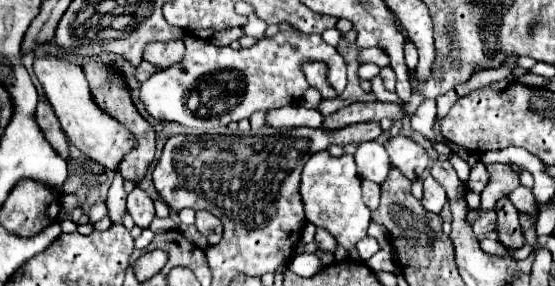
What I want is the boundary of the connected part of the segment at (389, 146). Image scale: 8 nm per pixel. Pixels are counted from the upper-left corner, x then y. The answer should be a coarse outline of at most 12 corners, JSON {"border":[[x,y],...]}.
{"border":[[401,134],[385,142],[393,166],[411,182],[425,174],[429,156]]}

